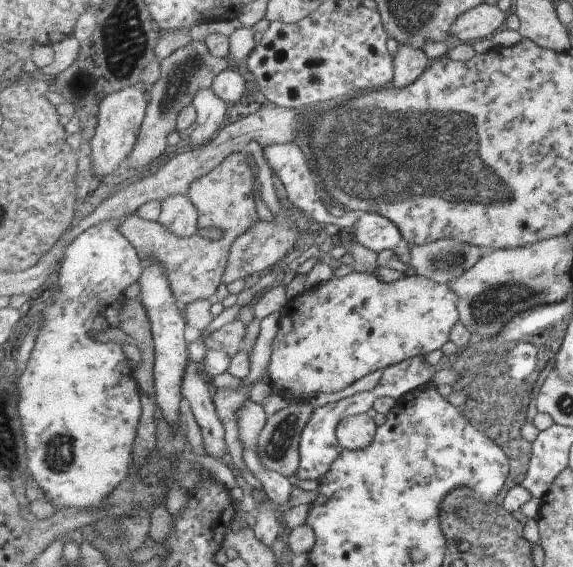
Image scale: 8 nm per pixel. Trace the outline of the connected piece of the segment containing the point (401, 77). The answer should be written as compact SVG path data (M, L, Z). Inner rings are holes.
M400 43L396 57L395 88L405 88L419 80L432 64L433 59L419 47L407 43Z

